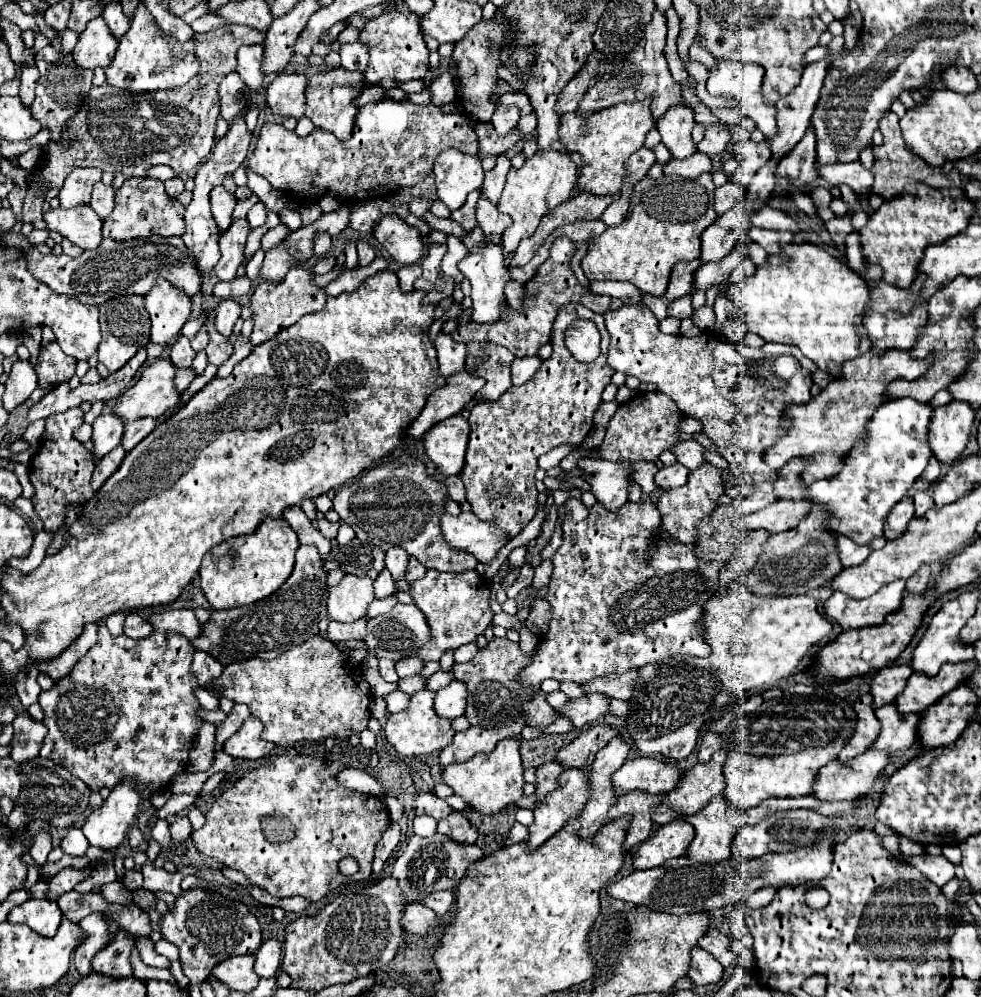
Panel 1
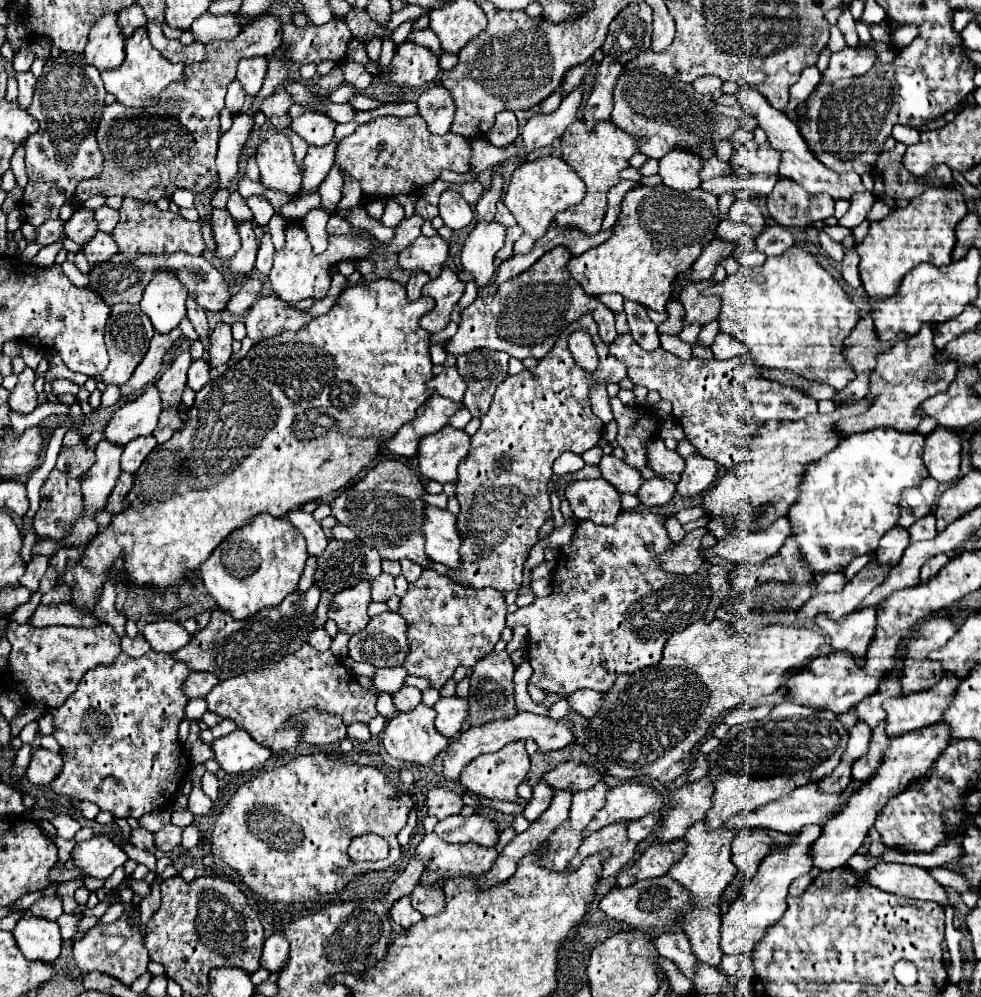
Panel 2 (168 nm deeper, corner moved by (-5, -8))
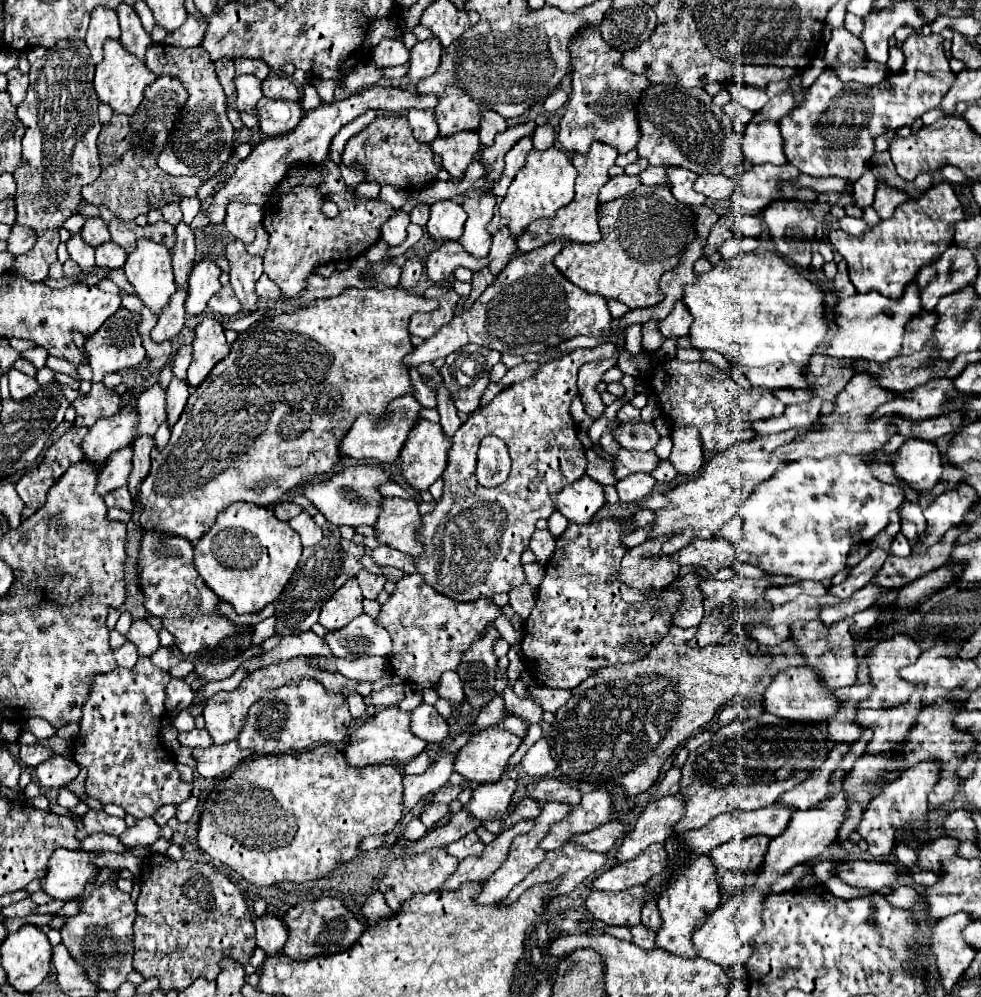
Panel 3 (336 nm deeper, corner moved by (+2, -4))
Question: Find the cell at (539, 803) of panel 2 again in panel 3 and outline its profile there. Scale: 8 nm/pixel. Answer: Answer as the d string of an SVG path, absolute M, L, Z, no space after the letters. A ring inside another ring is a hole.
M524 798L504 820L502 820L502 830L504 828L512 828L514 824L518 824L520 820L530 820L534 818L534 814L540 814L540 804L532 798Z

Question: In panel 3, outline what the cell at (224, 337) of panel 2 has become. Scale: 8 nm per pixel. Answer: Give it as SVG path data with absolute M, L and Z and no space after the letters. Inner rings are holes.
M204 318L196 328L196 338L192 342L192 364L186 374L188 388L200 386L200 382L210 374L220 358L228 354L224 328L214 318Z

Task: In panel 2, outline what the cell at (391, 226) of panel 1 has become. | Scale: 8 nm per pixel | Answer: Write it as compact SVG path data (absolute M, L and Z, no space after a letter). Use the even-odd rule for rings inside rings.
M419 236L407 250L403 250L397 258L399 268L409 272L427 272L431 278L437 278L445 258L449 252L449 244L441 236Z

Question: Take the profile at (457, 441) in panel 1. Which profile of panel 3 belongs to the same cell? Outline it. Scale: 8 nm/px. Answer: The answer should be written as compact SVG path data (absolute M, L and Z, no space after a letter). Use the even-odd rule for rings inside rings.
M418 420L400 450L404 480L418 492L428 490L442 476L450 446L452 442L444 438L440 424Z

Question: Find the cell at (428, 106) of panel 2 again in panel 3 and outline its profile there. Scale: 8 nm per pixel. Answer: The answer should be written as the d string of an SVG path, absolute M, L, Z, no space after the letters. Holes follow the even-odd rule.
M410 110L408 122L410 122L410 126L414 130L414 138L418 142L432 142L434 138L438 138L436 116L430 110Z

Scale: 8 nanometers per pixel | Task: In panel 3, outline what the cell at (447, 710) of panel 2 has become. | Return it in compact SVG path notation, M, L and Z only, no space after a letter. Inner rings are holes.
M420 704L412 712L410 730L412 730L414 736L418 736L418 738L422 738L422 740L426 740L430 744L438 744L438 742L446 740L448 734L450 734L448 722L430 704Z

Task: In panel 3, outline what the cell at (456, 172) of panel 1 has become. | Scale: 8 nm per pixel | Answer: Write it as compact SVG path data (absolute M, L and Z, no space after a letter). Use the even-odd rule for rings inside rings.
M440 200L430 206L432 214L426 224L426 232L434 242L458 240L464 232L466 214L460 204L454 200Z

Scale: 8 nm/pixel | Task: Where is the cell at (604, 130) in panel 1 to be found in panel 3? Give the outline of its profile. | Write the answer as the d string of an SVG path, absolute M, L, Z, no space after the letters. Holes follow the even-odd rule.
M596 142L592 144L590 152L586 156L582 154L574 154L572 156L572 164L574 168L578 170L578 178L576 178L576 196L574 200L560 208L556 212L556 216L552 220L536 220L532 222L518 238L518 250L522 252L530 252L530 250L536 250L536 248L542 248L554 240L568 240L568 242L578 242L578 244L596 244L600 242L600 228L598 228L598 192L600 188L608 182L608 168L616 162L618 158L618 150L608 146L608 144L602 144L602 142Z

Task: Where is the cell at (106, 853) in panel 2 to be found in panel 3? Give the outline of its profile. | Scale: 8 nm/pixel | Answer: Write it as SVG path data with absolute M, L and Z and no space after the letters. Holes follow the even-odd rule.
M56 850L50 858L48 872L42 878L42 890L54 900L76 900L84 892L84 884L98 874L100 868L90 864L92 852Z

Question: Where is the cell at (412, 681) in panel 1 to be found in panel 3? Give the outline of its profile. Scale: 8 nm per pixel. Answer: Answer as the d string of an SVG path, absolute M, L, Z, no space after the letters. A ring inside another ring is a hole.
M396 684L396 686L386 686L380 692L370 692L368 698L364 698L366 706L378 706L378 708L386 708L386 706L396 706L398 702L404 700L404 686Z

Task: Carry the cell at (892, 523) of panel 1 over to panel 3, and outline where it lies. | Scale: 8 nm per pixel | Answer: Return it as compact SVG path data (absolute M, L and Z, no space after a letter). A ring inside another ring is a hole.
M874 548L858 566L852 568L852 574L842 584L828 586L828 594L836 596L840 600L852 596L856 590L860 590L862 586L866 586L872 580L872 576L882 568L886 558L888 558L886 552L882 552L880 548Z

